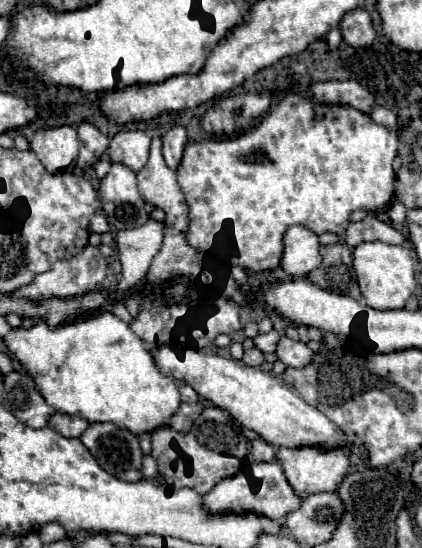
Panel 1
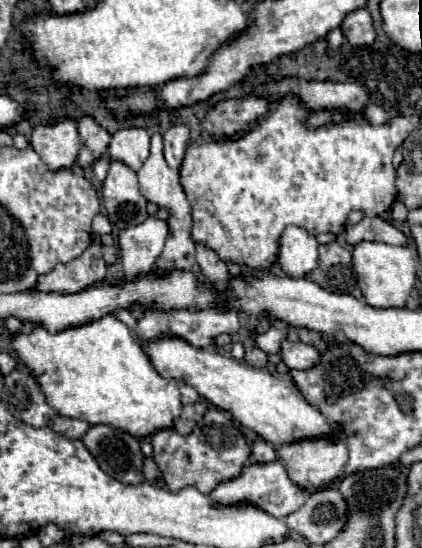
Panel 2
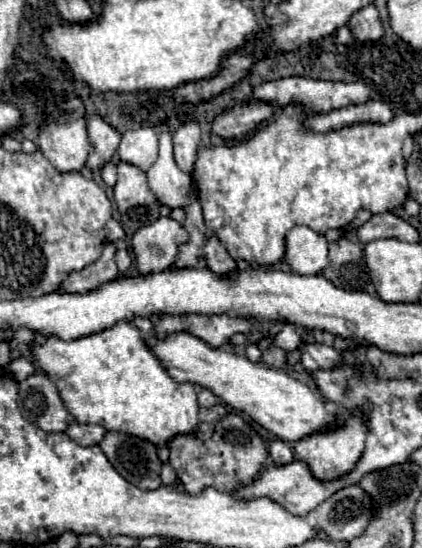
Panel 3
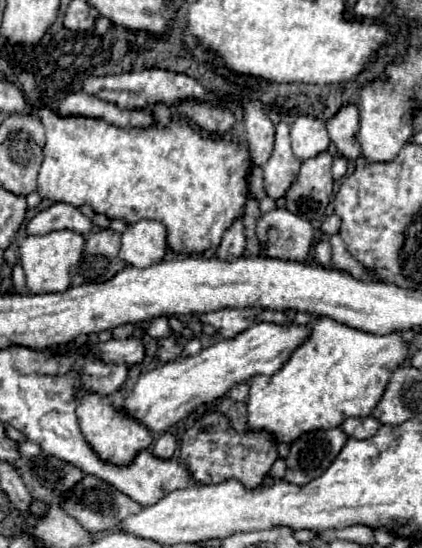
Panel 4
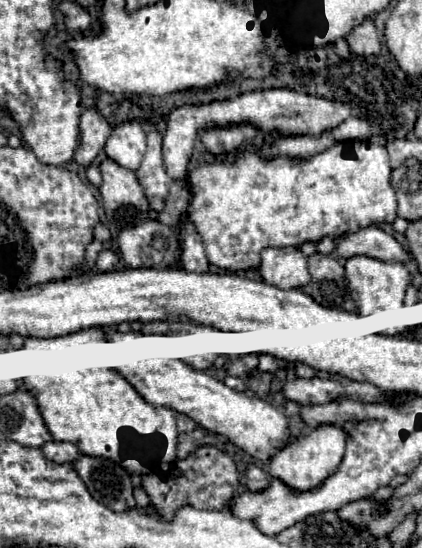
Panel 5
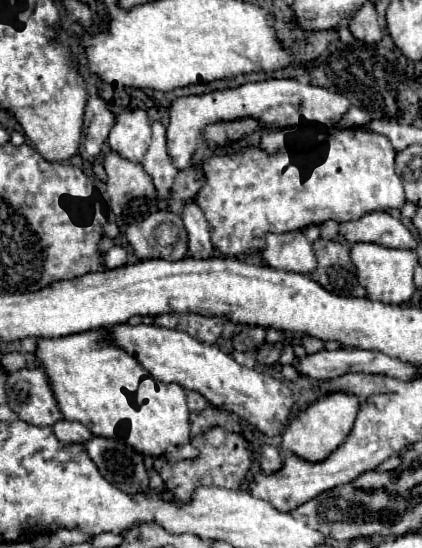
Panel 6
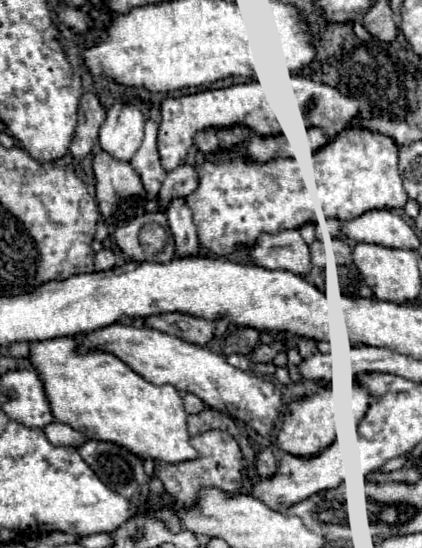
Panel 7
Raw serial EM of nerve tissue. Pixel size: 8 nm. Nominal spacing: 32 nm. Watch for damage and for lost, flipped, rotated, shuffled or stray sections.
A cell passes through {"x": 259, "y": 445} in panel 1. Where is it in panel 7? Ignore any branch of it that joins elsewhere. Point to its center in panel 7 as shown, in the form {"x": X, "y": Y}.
{"x": 267, "y": 465}

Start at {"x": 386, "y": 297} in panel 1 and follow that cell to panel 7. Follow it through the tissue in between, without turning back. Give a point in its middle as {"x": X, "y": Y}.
{"x": 393, "y": 274}

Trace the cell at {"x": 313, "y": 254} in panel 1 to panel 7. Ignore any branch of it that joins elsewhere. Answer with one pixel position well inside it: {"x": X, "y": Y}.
{"x": 287, "y": 252}

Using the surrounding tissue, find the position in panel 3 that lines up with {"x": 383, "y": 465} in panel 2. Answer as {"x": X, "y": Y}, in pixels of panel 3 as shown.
{"x": 400, "y": 462}

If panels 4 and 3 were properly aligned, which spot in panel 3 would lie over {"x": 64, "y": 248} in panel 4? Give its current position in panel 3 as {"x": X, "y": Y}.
{"x": 383, "y": 256}

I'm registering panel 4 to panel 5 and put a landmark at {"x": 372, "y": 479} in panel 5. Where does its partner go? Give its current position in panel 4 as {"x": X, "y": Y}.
{"x": 47, "y": 437}

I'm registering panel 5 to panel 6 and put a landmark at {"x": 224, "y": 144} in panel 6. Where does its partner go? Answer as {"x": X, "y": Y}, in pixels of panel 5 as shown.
{"x": 220, "y": 156}

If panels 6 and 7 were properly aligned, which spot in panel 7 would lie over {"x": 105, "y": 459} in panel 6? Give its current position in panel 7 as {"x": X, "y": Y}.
{"x": 100, "y": 460}

